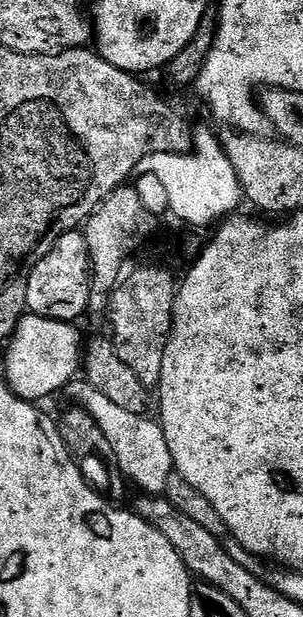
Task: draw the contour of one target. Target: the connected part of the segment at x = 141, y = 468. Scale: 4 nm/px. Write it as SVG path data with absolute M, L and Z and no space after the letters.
M85 381L72 382L70 391L72 397L75 398L74 402L92 415L105 433L105 437L113 445L117 461L120 462L120 469L123 470L127 479L134 486L136 483L140 487L138 489L140 492L156 497L162 496L167 490L167 482L173 473L171 450L165 441L162 426L147 415L128 413L126 409L121 409L121 405L109 401L105 393L97 393L97 389L93 389Z

